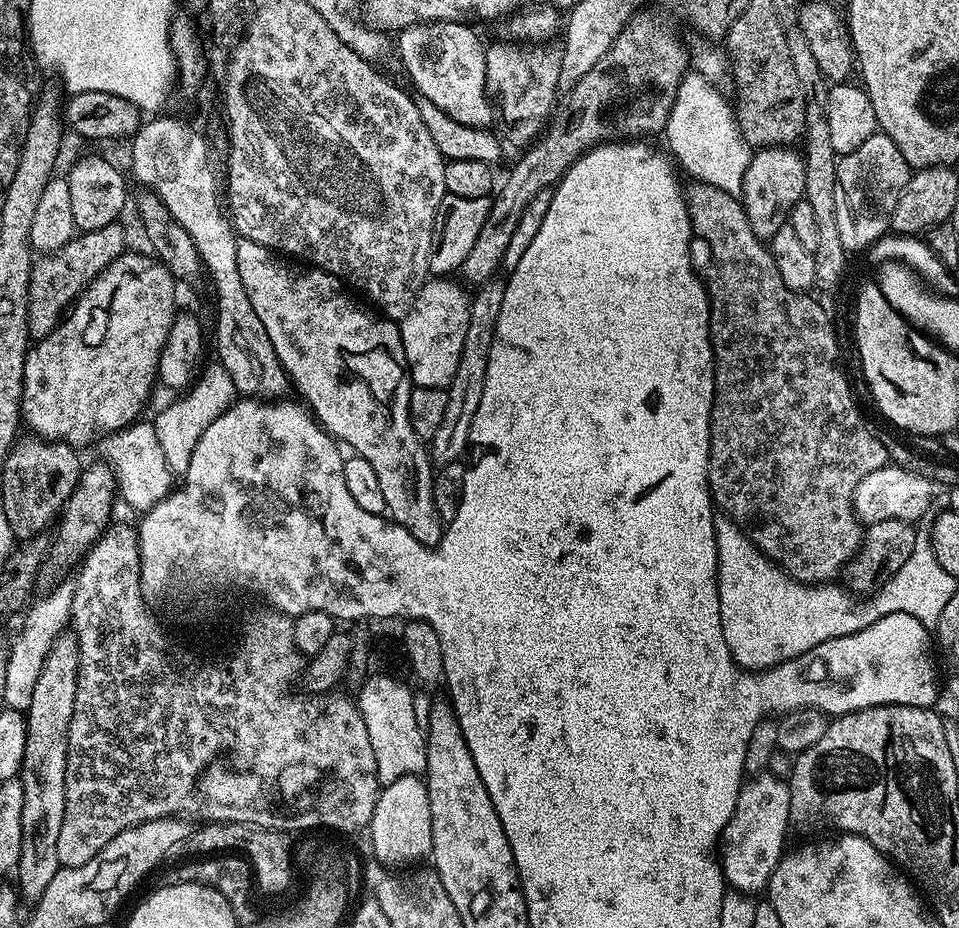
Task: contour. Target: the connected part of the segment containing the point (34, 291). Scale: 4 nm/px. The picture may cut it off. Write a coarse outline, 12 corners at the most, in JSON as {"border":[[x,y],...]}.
{"border":[[122,225],[80,232],[33,263],[28,335],[53,332],[129,247]]}

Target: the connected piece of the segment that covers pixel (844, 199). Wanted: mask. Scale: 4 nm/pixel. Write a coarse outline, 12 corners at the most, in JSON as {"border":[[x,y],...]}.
{"border":[[879,130],[837,159],[845,253],[885,236],[910,169]]}

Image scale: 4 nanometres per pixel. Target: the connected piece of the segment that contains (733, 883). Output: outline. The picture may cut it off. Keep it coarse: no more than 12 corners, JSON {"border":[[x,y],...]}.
{"border":[[787,779],[741,787],[722,833],[729,889],[763,893],[785,855]]}

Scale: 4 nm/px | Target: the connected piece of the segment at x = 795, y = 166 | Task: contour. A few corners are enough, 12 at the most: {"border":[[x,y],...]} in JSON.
{"border":[[795,147],[753,151],[738,199],[771,241],[804,199]]}

